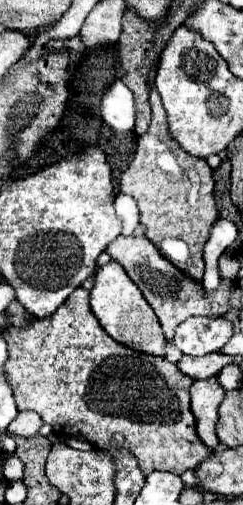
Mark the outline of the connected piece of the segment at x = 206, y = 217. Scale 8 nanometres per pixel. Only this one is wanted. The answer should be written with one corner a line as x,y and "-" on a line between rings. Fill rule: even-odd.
155,68
151,72
151,108
153,120
149,130
139,136
137,152
129,168
121,174
121,192
135,198
141,210
141,224
145,224
145,236
157,246
157,250
191,280
203,280
203,246
209,238
211,226
219,218
213,198
211,168
205,160
193,158
183,152
179,144
169,136
167,114
161,104
159,92
153,88

